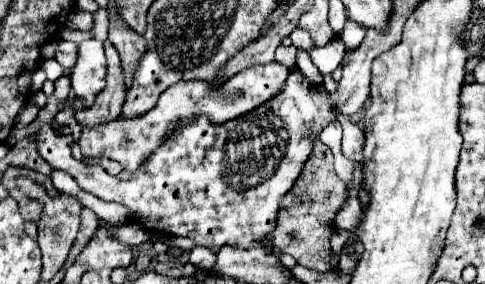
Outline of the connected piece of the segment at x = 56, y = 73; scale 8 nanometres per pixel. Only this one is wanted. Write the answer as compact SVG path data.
M41 59L39 61L39 69L45 71L49 81L57 81L63 75L63 67L55 59Z

